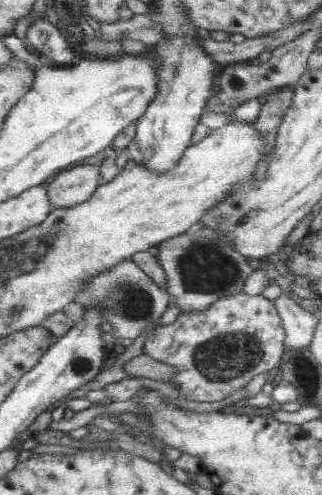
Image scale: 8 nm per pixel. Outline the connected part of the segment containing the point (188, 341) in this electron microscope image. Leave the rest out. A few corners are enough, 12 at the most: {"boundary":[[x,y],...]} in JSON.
{"boundary":[[244,292],[148,332],[187,400],[281,363],[273,301]]}

